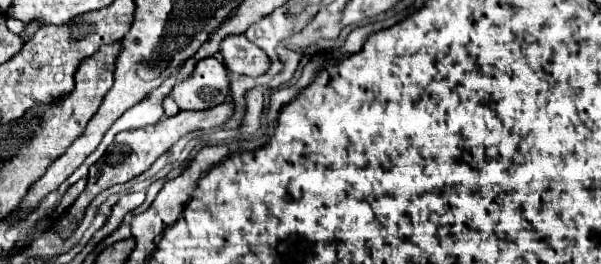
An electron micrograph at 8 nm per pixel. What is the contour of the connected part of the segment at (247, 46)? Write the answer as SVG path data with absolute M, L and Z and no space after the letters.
M244 34L230 36L220 44L220 54L224 56L224 64L230 72L244 74L244 76L262 76L270 68L268 54L252 44Z

